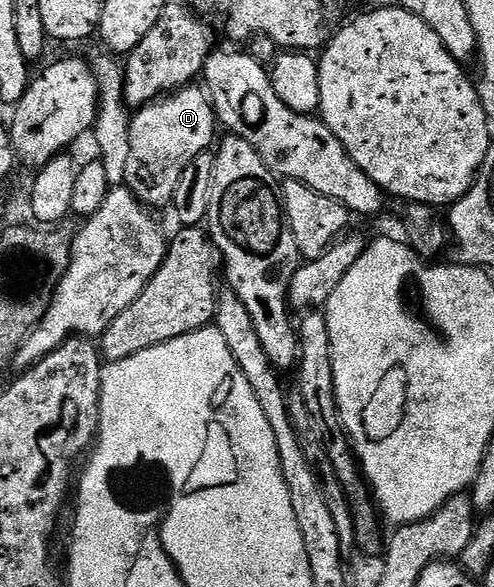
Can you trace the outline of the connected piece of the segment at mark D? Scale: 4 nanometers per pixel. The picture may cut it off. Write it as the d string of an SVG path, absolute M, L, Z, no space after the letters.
M192 85L183 88L180 91L176 91L174 95L166 96L160 99L158 102L152 103L151 105L142 108L139 112L136 112L132 116L129 133L129 165L125 165L125 177L123 178L123 183L149 209L156 209L155 207L163 207L166 205L166 203L168 206L168 204L174 200L175 194L177 193L177 187L181 185L181 179L189 164L196 157L198 157L198 155L204 154L204 152L208 150L207 146L209 146L211 142L213 142L212 144L216 142L215 131L216 129L219 129L219 122L218 119L215 118L215 108L211 104L210 96L207 95L207 93L202 88L197 88L198 86Z

